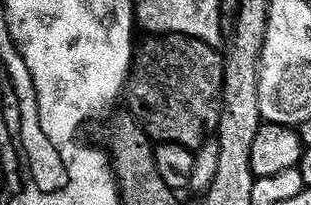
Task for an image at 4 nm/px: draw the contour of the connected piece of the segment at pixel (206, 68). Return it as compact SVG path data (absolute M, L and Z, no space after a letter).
M155 33L143 43L143 56L128 74L125 84L126 110L143 126L143 132L159 143L176 143L198 149L219 125L219 110L223 107L223 57L218 46L188 35Z

